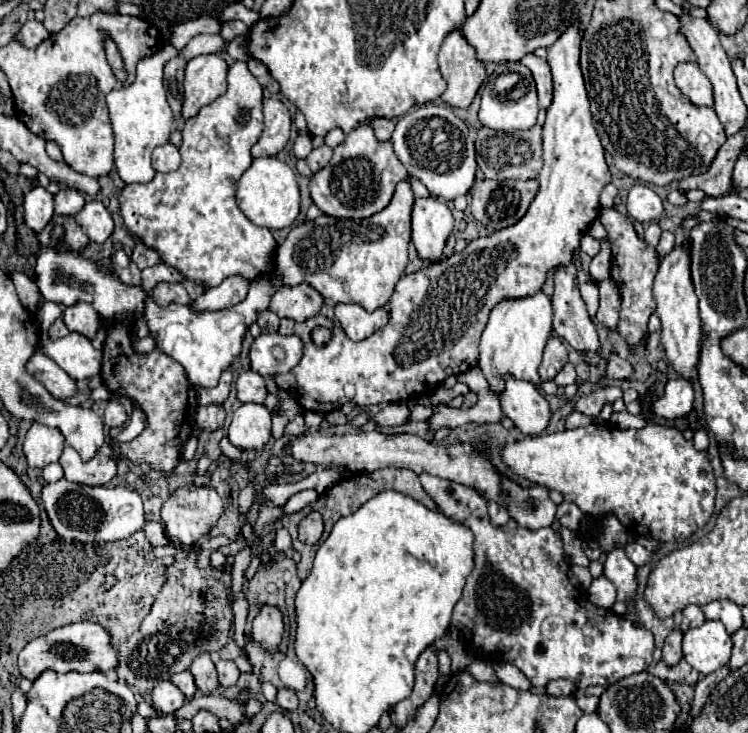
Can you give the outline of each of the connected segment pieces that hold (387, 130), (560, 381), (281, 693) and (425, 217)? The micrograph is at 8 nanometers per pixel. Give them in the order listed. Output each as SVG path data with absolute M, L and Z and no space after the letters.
M374 118L370 120L370 126L374 128L374 134L380 142L386 142L390 140L390 134L394 130L394 120L388 120L388 118Z
M566 364L566 366L564 366L558 374L556 374L554 382L556 382L558 386L568 386L568 384L574 384L574 382L576 382L576 370L574 370L574 366L572 366L572 364Z
M280 688L280 690L278 690L276 704L278 704L282 710L292 712L292 710L298 708L298 696L296 696L296 692L290 690L290 688Z
M416 198L412 210L412 242L424 262L442 260L442 248L450 236L454 218L450 208L434 198Z

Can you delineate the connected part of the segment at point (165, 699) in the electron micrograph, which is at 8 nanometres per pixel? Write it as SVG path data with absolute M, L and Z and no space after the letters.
M164 680L164 682L158 682L152 692L152 706L164 714L170 714L170 712L176 712L178 708L182 708L184 704L184 696L182 692L170 682L170 680Z

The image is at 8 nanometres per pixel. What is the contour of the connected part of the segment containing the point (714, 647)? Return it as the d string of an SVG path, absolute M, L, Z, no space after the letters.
M708 620L702 626L684 634L684 660L702 676L726 666L732 654L732 638L718 620Z

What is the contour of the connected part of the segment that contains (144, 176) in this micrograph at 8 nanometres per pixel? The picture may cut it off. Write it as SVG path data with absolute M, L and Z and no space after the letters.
M248 32L242 36L236 36L232 42L224 42L220 34L198 34L194 36L182 50L176 50L174 46L166 44L162 50L158 50L156 54L144 58L138 62L138 76L134 80L134 84L120 88L120 90L112 90L106 98L108 102L108 112L110 112L110 122L114 128L114 162L118 168L120 178L126 184L132 182L150 182L150 178L154 178L154 168L150 164L150 156L152 150L156 146L162 146L170 140L170 134L176 126L176 120L172 116L170 104L166 100L166 90L162 84L164 78L164 66L170 58L176 56L198 56L198 54L210 54L210 52L222 52L222 48L226 46L226 54L230 54L234 60L244 60L248 62Z

